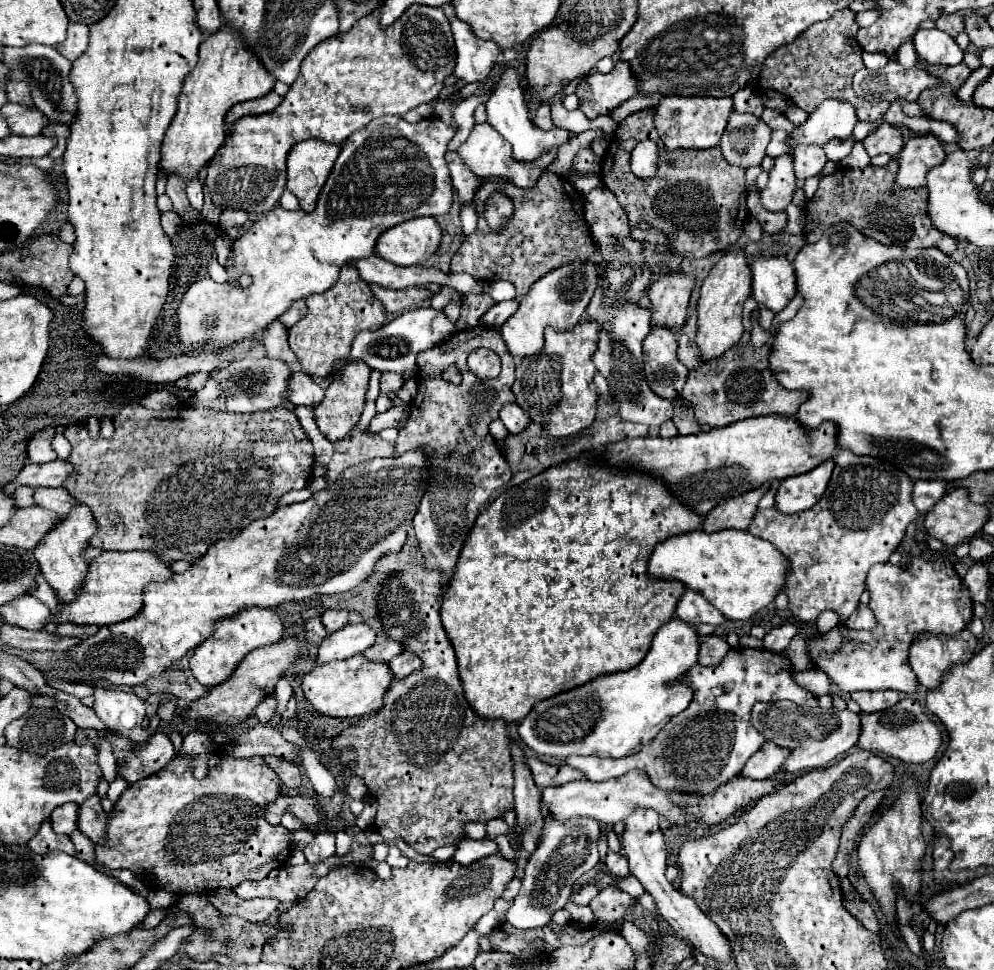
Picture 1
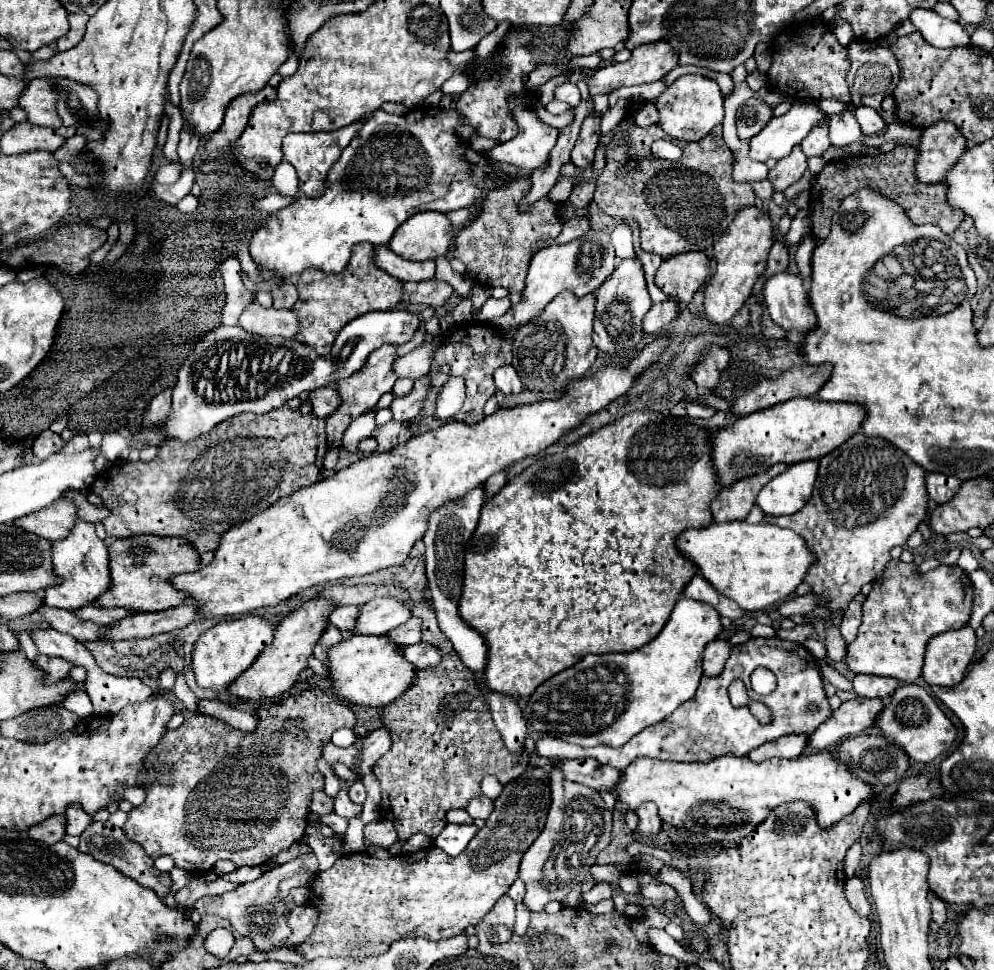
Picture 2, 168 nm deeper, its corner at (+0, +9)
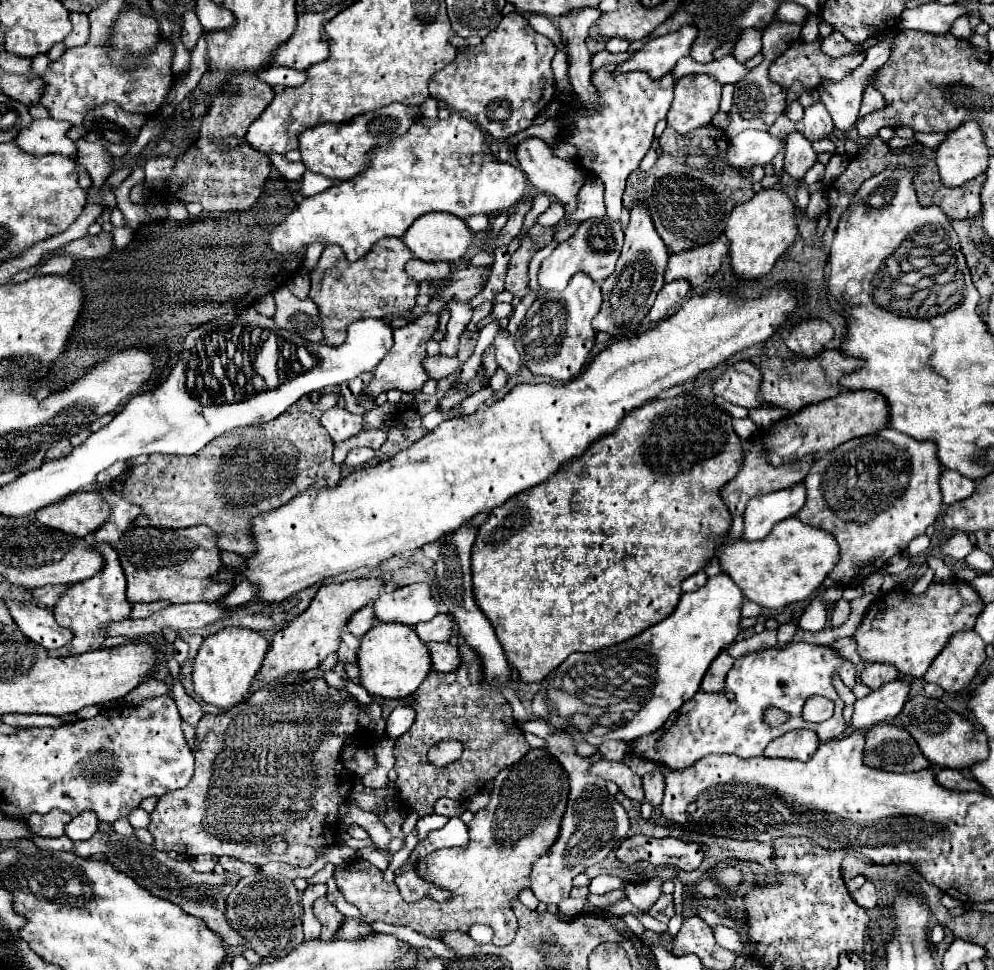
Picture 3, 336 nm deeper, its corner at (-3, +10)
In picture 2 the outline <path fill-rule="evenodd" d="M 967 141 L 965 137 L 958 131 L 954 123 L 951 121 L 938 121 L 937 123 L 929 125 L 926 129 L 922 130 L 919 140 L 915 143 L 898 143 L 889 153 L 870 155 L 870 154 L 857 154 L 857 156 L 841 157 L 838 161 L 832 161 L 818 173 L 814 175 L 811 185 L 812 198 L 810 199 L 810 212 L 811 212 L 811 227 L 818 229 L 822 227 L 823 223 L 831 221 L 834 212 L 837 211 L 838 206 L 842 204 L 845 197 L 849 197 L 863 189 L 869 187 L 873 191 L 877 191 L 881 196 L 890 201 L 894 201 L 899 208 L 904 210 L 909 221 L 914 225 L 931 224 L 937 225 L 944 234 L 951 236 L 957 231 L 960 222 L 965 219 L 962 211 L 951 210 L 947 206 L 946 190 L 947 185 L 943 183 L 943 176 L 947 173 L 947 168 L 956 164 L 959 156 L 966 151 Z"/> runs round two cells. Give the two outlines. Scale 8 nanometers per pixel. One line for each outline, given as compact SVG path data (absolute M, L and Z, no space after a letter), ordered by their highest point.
M938 121L922 130L916 145L914 171L921 183L943 182L947 168L966 151L967 141L951 121Z
M898 143L889 153L870 155L857 154L857 156L841 157L832 161L814 175L811 185L812 198L810 199L811 227L818 229L823 223L831 221L834 212L842 204L845 197L849 197L869 187L881 196L894 201L904 210L909 221L914 225L937 225L944 234L951 236L957 231L960 222L965 219L962 211L951 210L947 206L947 185L943 182L926 184L921 183L915 175L914 162L916 158L916 145L914 143Z

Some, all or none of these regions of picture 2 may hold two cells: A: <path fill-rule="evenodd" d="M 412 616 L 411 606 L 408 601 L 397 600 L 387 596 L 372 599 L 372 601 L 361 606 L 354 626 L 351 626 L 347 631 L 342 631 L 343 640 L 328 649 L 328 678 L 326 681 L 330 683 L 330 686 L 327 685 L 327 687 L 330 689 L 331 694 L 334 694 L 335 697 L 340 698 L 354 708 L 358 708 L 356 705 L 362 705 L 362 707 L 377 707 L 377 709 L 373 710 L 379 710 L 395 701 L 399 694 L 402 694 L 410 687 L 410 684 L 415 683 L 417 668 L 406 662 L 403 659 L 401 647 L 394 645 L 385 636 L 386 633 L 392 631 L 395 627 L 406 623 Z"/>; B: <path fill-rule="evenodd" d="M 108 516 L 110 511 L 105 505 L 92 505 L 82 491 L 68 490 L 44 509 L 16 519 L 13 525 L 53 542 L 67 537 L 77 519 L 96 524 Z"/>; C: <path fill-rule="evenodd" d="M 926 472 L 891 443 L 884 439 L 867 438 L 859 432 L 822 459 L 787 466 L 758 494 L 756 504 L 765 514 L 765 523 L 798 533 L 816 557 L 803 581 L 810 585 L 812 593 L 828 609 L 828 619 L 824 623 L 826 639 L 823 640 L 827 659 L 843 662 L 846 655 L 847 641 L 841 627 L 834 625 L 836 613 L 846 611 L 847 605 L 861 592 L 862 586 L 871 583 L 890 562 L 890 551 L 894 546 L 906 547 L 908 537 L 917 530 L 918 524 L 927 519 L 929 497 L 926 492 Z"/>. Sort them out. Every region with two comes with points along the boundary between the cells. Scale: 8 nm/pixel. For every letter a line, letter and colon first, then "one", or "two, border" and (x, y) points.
A: two, border (384, 635), (354, 634), (343, 638)
B: two, border (64, 495), (73, 504), (77, 518)
C: two, border (819, 460), (816, 481), (805, 504), (792, 514), (765, 516)

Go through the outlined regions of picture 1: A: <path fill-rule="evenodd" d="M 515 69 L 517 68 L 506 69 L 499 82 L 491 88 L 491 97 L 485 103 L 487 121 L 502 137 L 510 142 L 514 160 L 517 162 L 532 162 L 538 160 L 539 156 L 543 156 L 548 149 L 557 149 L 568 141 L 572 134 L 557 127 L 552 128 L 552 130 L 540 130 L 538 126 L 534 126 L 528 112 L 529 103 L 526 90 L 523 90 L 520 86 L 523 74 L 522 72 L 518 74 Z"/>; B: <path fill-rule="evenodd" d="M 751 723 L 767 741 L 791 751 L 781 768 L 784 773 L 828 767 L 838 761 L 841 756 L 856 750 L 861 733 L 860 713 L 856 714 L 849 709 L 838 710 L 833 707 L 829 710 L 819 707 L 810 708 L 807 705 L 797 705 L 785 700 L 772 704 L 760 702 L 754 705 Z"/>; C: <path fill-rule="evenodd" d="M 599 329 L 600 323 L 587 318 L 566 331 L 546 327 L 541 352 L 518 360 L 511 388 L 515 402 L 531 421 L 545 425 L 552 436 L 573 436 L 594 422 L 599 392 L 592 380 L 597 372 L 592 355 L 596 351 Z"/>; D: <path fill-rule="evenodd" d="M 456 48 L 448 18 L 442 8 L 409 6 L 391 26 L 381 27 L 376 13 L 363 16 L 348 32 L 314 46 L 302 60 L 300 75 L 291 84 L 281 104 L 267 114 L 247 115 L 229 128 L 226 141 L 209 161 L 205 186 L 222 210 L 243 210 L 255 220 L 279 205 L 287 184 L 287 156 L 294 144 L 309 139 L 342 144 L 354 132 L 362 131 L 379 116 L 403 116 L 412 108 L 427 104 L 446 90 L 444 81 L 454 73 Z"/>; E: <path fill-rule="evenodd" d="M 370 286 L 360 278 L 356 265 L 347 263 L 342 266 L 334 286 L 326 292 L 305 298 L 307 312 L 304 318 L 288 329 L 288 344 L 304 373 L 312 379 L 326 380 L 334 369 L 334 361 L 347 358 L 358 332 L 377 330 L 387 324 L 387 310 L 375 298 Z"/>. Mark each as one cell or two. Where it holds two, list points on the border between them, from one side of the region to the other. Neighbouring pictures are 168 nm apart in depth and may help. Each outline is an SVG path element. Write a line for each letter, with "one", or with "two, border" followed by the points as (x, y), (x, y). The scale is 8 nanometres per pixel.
A: one
B: one
C: one
D: one
E: one

